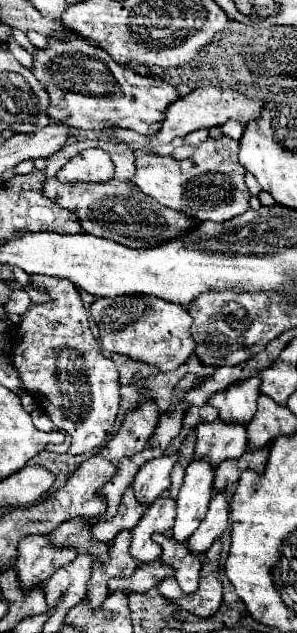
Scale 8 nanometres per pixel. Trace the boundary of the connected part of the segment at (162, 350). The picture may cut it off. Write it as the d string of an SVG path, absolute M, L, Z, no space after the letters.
M120 296L116 300L96 298L90 306L90 314L98 324L100 346L104 350L156 364L162 372L178 368L194 352L194 338L190 334L192 318L180 304L170 304L156 296Z

